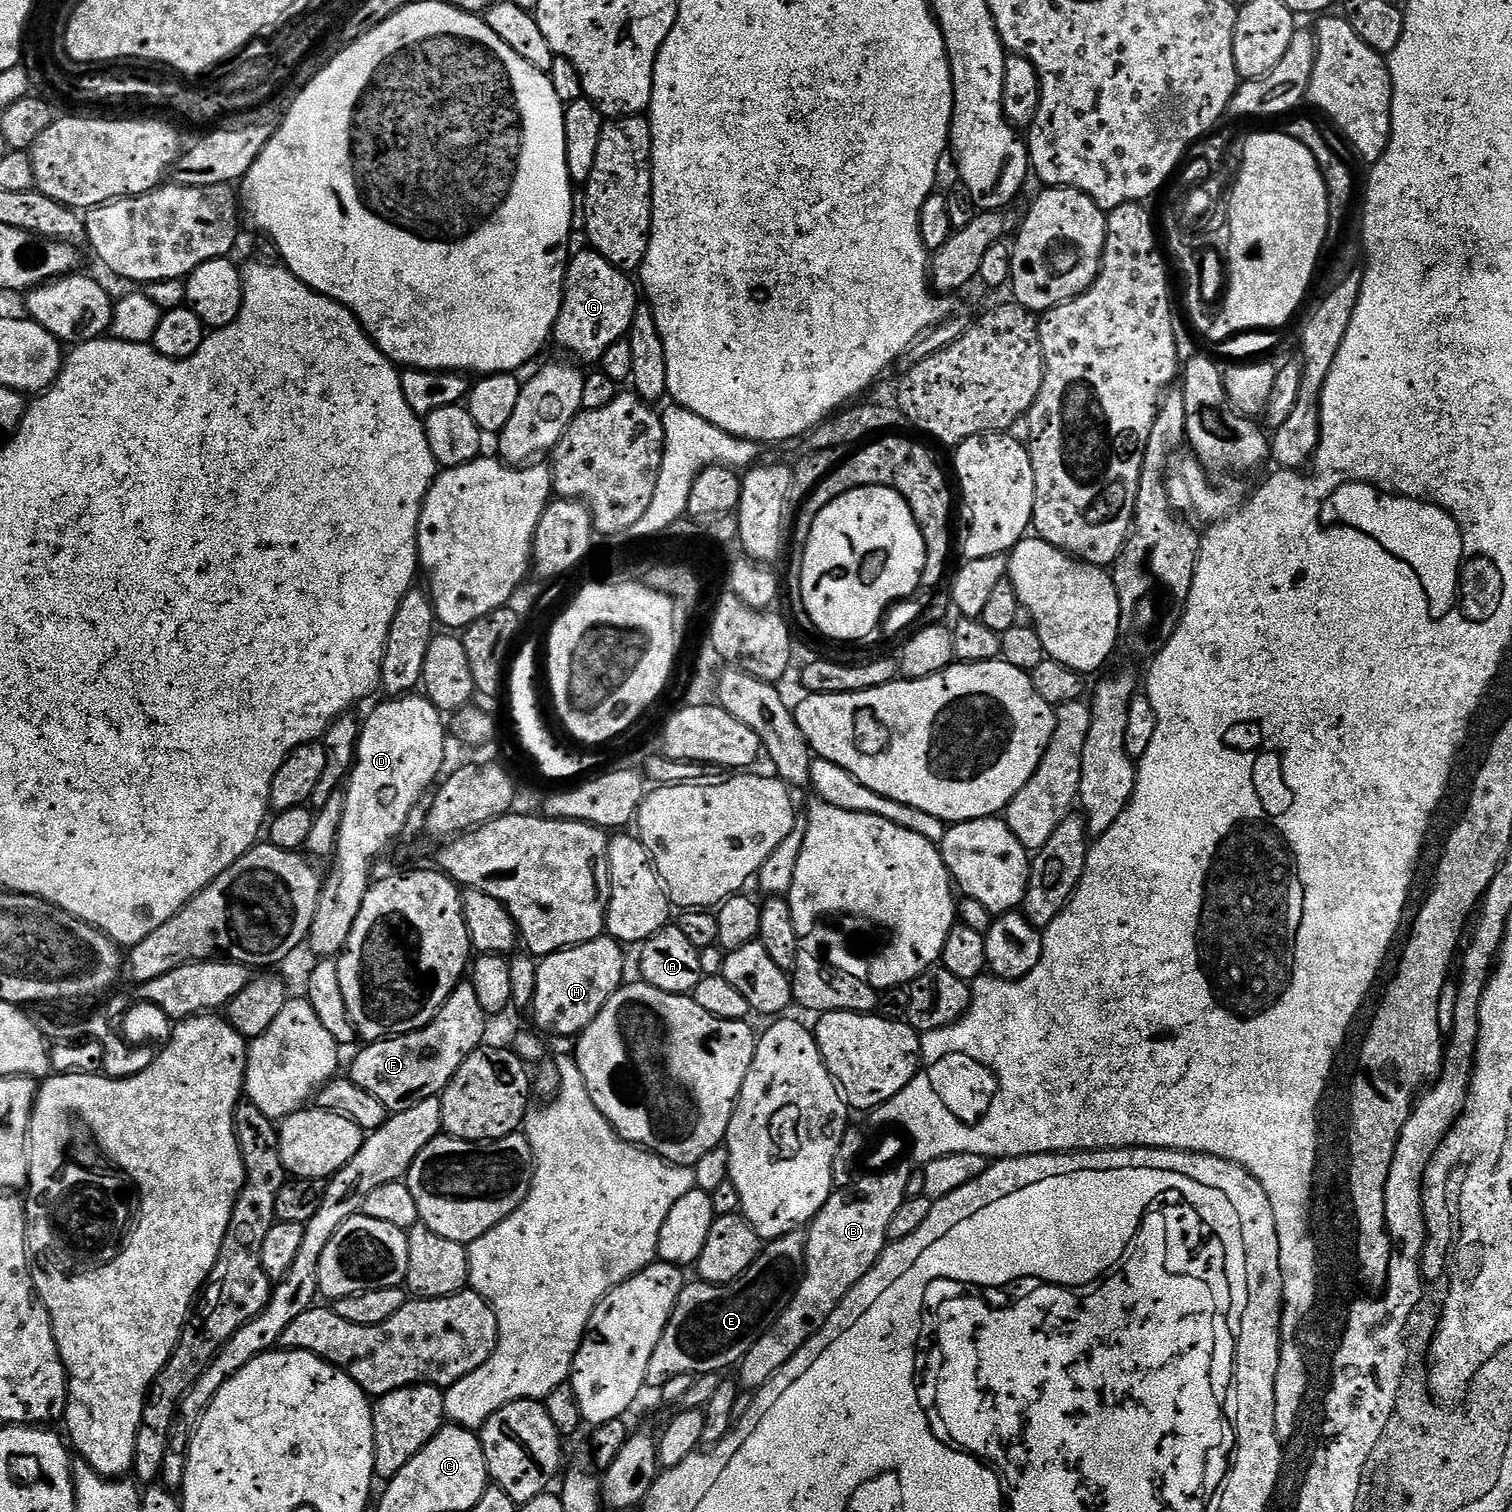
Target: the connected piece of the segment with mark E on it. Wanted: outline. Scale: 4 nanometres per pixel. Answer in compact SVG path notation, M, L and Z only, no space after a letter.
M797 1230L790 1234L782 1234L777 1240L767 1241L762 1248L762 1258L757 1260L729 1284L705 1284L703 1282L685 1283L680 1297L676 1299L674 1310L666 1322L666 1330L662 1330L662 1338L658 1338L658 1346L654 1346L654 1355L650 1358L650 1366L646 1366L645 1385L649 1389L658 1390L670 1382L670 1378L678 1378L678 1374L705 1376L711 1372L723 1373L723 1368L739 1365L744 1356L762 1338L765 1328L774 1326L774 1322L786 1310L786 1306L794 1298L800 1279L804 1276L806 1266L806 1236Z

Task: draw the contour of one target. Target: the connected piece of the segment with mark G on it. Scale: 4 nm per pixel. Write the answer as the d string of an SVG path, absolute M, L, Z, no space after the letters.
M594 250L580 252L571 257L568 261L568 272L564 275L564 301L562 310L558 314L558 322L554 333L554 344L560 348L565 348L568 352L573 352L580 360L592 360L598 362L614 342L625 339L628 331L632 329L634 314L638 303L638 288L630 281L629 273L619 272L602 254Z

